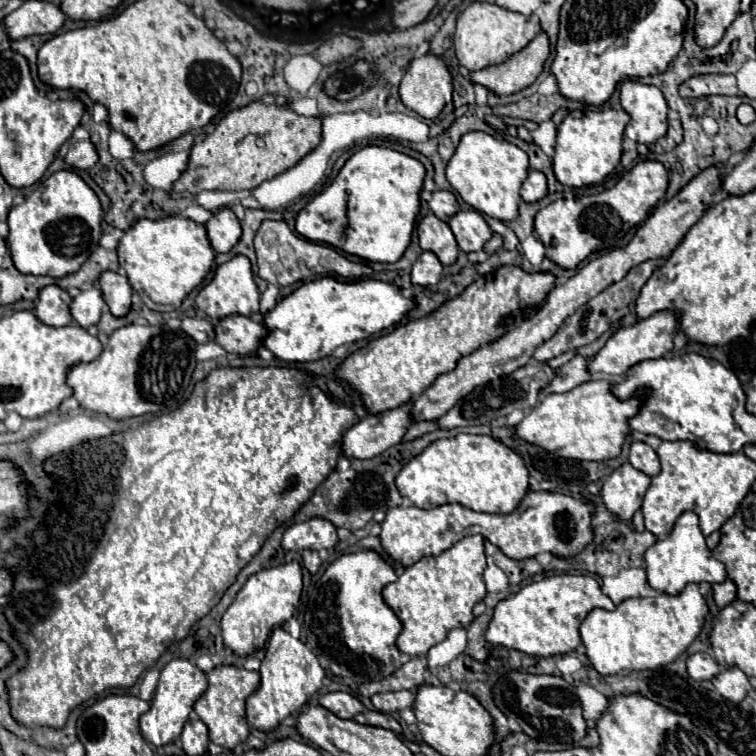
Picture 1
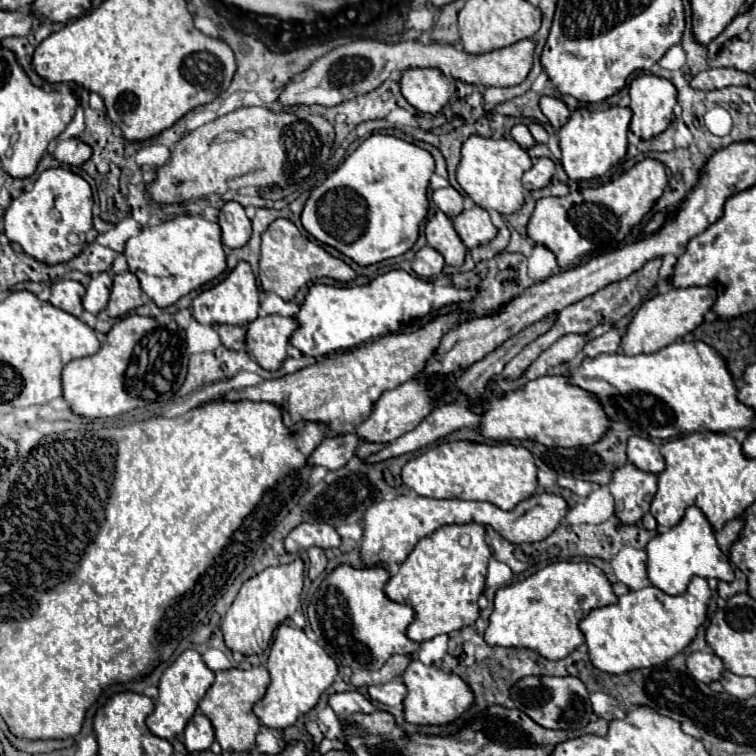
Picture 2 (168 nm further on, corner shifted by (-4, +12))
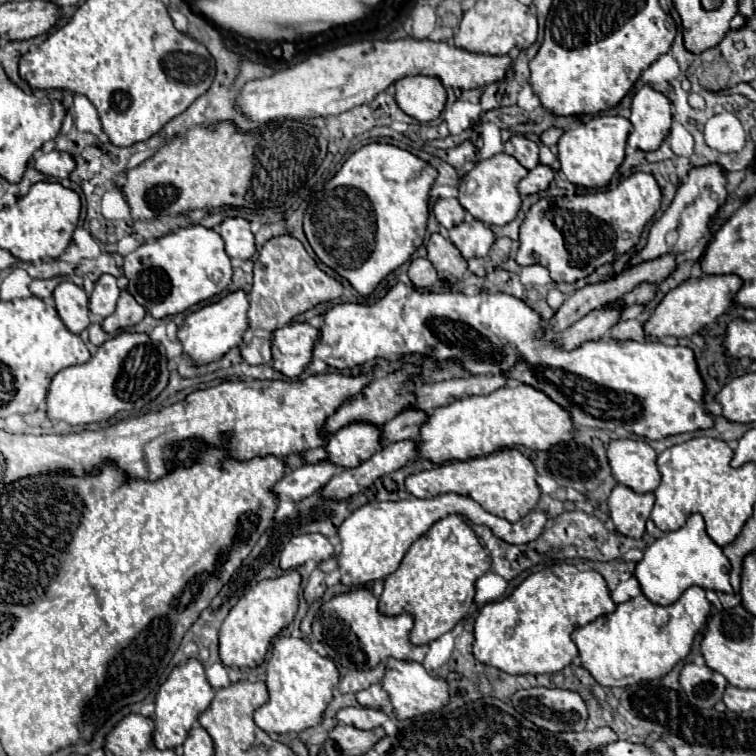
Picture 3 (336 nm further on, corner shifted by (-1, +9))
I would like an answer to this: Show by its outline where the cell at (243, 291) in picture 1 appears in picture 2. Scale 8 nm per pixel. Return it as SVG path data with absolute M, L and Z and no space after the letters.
M239 262L233 272L227 274L225 280L215 284L209 290L203 290L195 300L193 300L193 316L201 324L247 324L259 316L259 288L255 282L255 274L247 262Z

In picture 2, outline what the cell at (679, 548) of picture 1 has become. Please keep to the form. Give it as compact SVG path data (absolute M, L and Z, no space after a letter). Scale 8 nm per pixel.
M697 506L687 508L681 522L677 526L673 526L669 532L657 534L647 544L647 554L649 554L647 572L649 572L651 584L671 596L685 592L687 584L693 576L717 578L717 580L725 580L725 582L733 580L733 566L731 566L727 554L723 554L721 548L717 546L713 528Z

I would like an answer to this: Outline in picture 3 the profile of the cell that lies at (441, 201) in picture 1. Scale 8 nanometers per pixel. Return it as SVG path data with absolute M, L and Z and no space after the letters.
M440 199L434 205L434 215L436 215L436 219L438 219L438 223L442 227L450 229L450 227L456 227L458 223L464 221L466 211L462 209L462 205L460 205L458 199Z

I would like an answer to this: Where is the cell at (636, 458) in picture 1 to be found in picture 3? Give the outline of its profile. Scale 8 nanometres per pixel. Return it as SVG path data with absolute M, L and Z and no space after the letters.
M616 439L606 451L612 477L636 493L654 493L662 477L656 467L656 451L642 439Z

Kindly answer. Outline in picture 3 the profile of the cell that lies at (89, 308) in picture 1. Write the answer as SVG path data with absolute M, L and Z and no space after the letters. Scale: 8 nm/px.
M102 275L96 281L94 293L90 295L90 311L100 317L108 317L114 311L118 297L120 297L120 289L116 285L116 277Z

